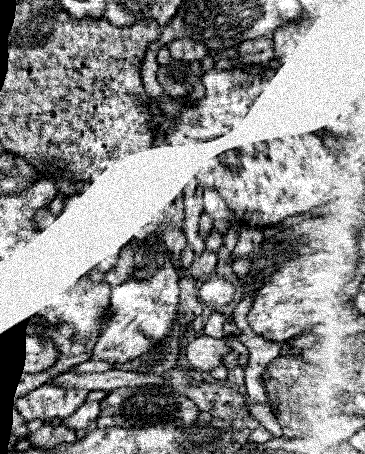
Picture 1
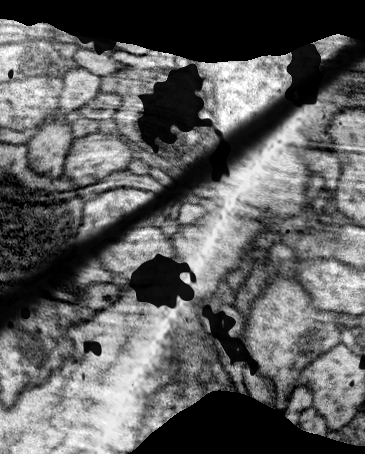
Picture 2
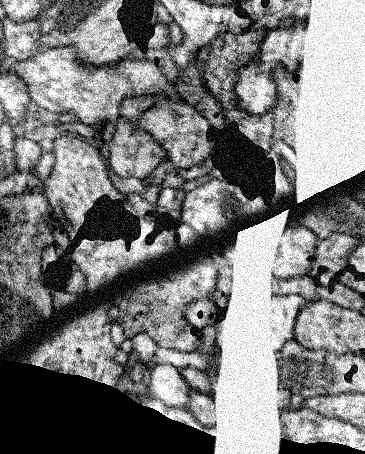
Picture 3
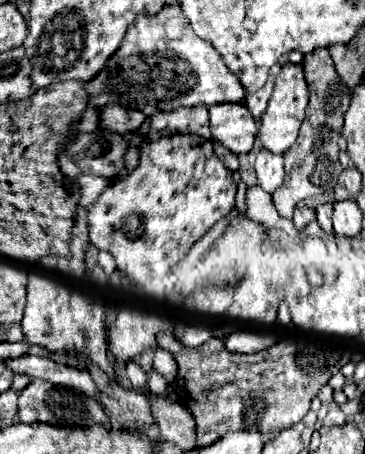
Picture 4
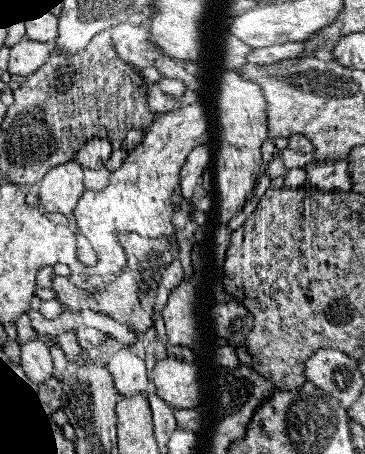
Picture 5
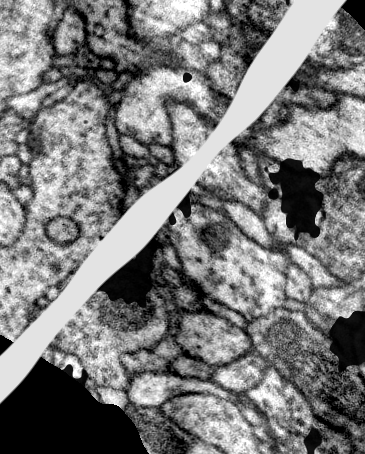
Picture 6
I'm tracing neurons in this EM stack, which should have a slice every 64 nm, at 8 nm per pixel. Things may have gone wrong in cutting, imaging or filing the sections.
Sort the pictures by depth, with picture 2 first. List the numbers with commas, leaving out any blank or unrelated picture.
2, 6, 3, 5, 4, 1

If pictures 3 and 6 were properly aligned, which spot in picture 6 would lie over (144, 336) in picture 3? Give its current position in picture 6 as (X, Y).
(77, 359)

